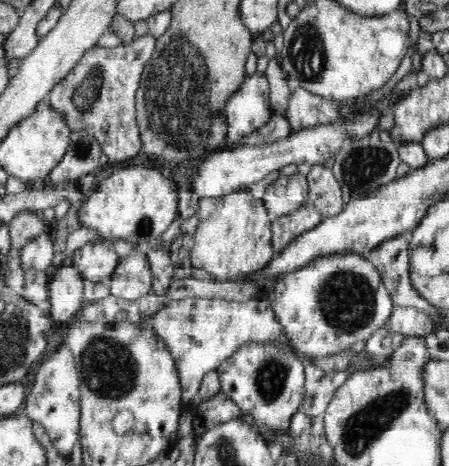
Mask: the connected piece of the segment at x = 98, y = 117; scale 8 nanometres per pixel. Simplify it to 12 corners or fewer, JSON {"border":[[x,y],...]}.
{"border":[[156,38],[94,46],[48,93],[111,162],[142,152],[135,91]]}

